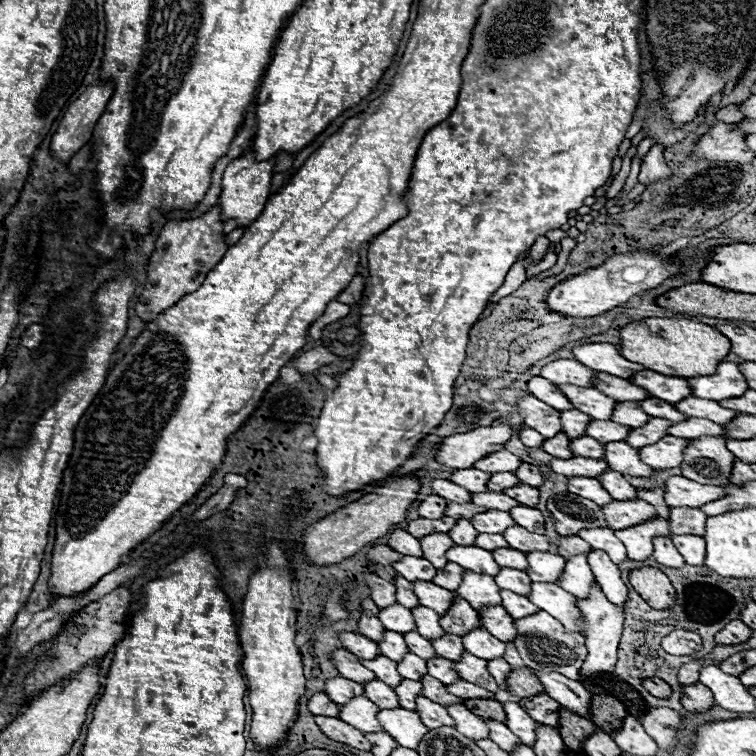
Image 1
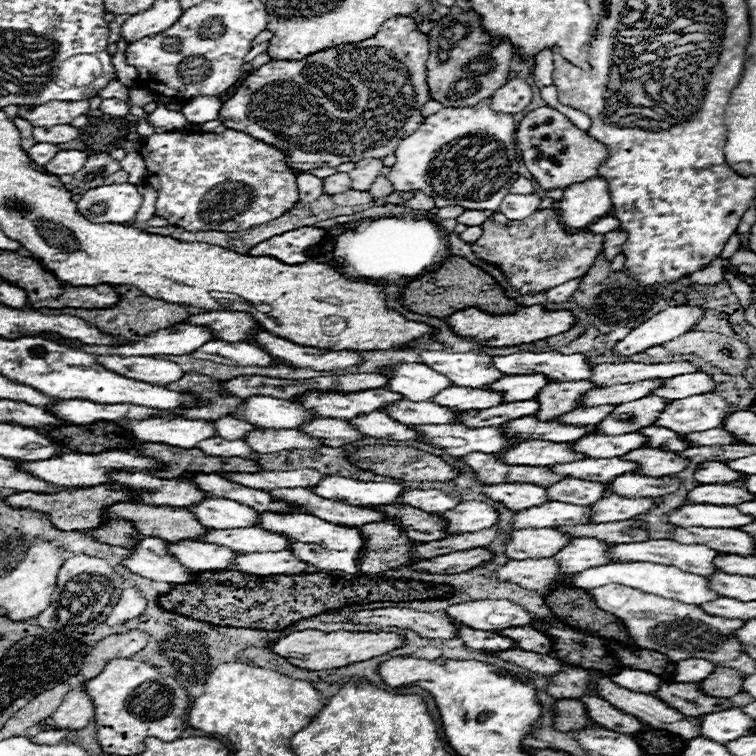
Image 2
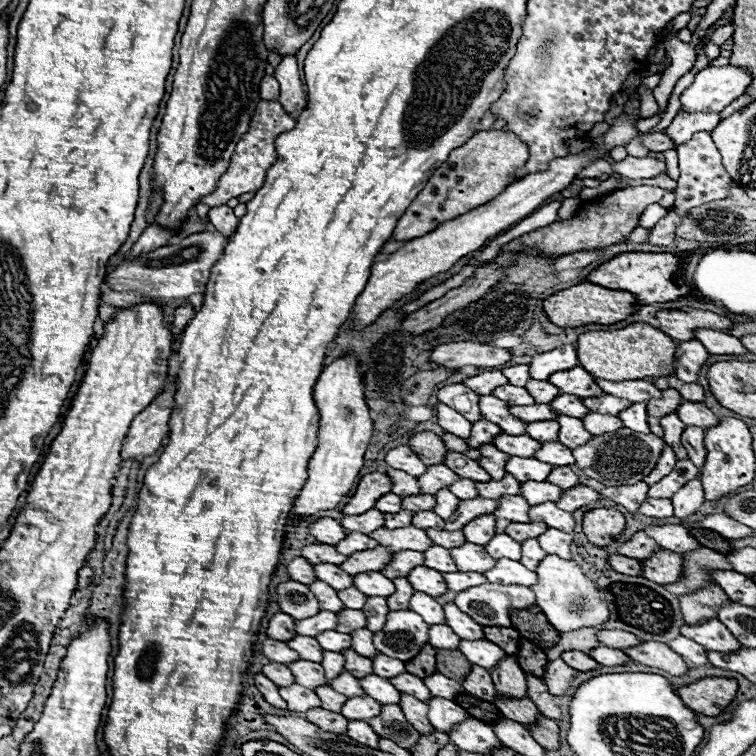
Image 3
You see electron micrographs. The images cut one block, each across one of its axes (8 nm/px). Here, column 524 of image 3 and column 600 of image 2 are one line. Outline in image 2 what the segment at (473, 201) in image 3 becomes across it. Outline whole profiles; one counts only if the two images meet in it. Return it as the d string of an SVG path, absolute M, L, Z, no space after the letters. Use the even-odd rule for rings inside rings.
M538 108L524 116L516 130L516 142L528 172L544 188L566 188L572 182L584 182L598 174L600 162L606 158L606 146L590 138L584 130L576 128L564 114L554 108Z

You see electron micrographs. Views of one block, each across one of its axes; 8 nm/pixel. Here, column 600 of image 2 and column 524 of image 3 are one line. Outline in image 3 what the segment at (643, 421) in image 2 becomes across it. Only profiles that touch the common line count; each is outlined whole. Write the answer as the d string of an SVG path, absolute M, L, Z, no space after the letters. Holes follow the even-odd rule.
M480 396L480 410L484 414L484 420L488 422L494 422L498 424L506 434L512 434L512 436L520 436L520 434L526 434L526 422L522 422L520 418L516 418L512 412L510 412L510 406L496 398L496 396Z

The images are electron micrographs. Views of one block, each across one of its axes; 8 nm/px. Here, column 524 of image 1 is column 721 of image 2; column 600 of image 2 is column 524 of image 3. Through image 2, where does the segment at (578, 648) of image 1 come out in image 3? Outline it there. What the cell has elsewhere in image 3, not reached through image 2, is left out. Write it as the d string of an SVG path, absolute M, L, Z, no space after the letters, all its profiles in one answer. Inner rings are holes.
M480 584L460 592L454 604L482 626L512 626L510 610L534 606L534 594L518 584Z

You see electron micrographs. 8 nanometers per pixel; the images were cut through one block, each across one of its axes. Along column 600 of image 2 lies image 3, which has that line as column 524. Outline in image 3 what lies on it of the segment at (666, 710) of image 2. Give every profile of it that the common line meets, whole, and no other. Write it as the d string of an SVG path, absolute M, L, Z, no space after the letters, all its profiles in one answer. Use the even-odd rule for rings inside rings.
M508 656L500 662L500 666L490 670L498 696L504 698L524 698L526 696L526 674L518 666L518 662Z

